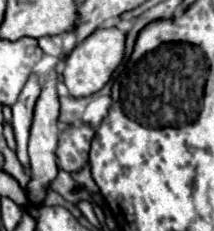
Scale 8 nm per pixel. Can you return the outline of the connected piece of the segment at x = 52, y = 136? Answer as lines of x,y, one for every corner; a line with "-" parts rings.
56,72
50,74
50,80
46,82
46,86
42,88
42,94
36,102
36,110
34,110
34,122
32,122
32,130
30,130
30,142
28,142
28,154
30,154
30,188
28,188
28,196
34,204
42,204
44,200
44,188
50,180
56,178
58,166
56,166
56,156
54,156
54,148
58,142
58,94
56,94
56,82
58,76

